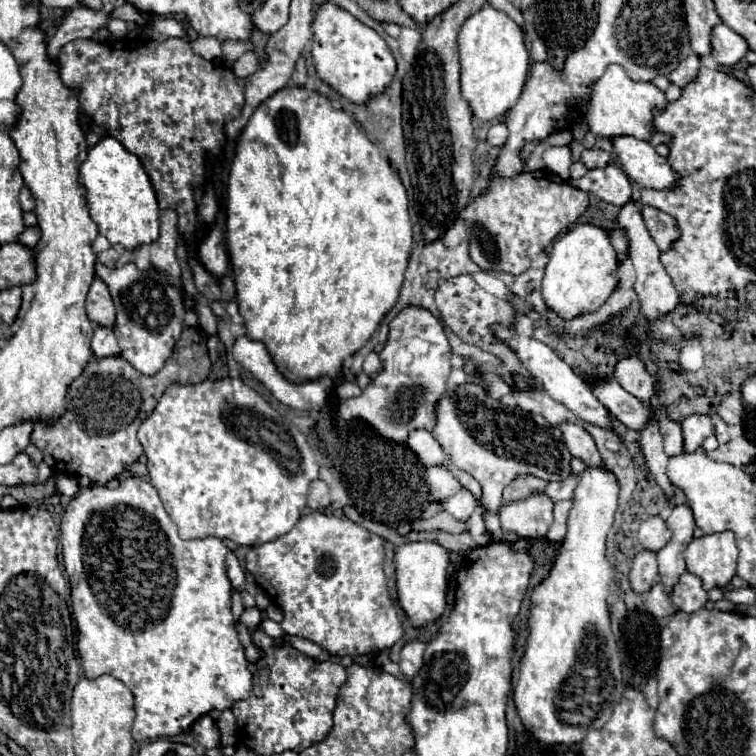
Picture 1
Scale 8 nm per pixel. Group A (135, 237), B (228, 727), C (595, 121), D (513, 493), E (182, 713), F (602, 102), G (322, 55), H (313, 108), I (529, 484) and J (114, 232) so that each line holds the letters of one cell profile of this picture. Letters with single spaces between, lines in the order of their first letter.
A J
B
C F
D I
E
G
H

